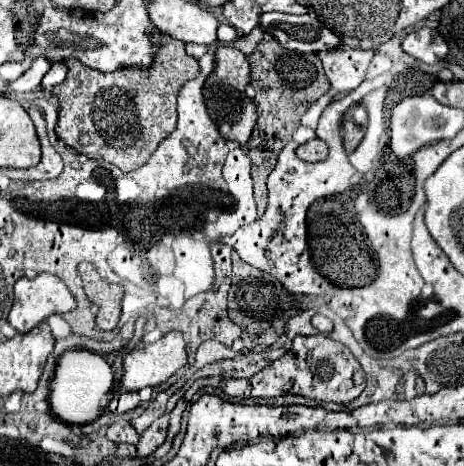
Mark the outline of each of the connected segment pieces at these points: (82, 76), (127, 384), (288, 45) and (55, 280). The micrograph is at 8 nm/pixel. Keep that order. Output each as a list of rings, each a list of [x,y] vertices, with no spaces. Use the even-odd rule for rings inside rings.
[[[171,37],[163,39],[149,69],[127,67],[101,73],[83,67],[77,59],[67,59],[67,67],[67,79],[53,89],[59,101],[59,139],[77,153],[91,159],[101,157],[121,171],[135,171],[145,165],[157,145],[175,129],[179,87],[199,73],[197,59],[185,53],[185,43]]]
[[[173,331],[163,335],[157,343],[137,347],[125,355],[121,385],[127,391],[157,387],[183,365],[187,365],[185,339],[179,331]]]
[[[313,11],[305,15],[289,13],[263,13],[259,17],[259,27],[275,37],[285,49],[299,53],[319,53],[331,51],[343,43],[331,29],[327,29]]]
[[[41,273],[35,279],[21,277],[15,283],[15,303],[9,313],[9,323],[19,333],[29,333],[47,317],[73,311],[75,307],[75,297],[57,275]]]

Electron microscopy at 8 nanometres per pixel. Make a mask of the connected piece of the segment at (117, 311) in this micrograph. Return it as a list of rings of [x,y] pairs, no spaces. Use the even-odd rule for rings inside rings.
[[[81,263],[79,265],[79,275],[83,279],[83,289],[85,295],[99,307],[97,309],[97,325],[103,331],[113,331],[119,323],[121,315],[121,299],[123,299],[123,287],[113,285],[105,281],[91,263]]]

